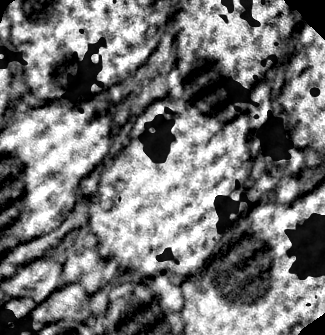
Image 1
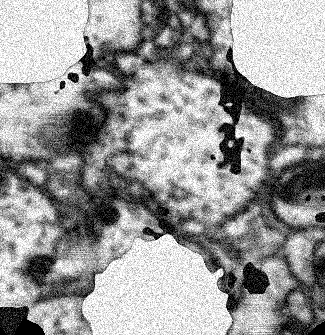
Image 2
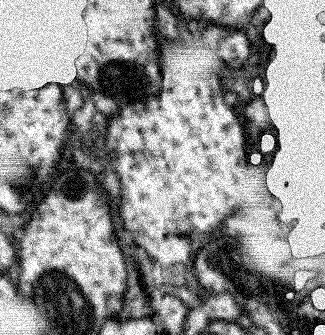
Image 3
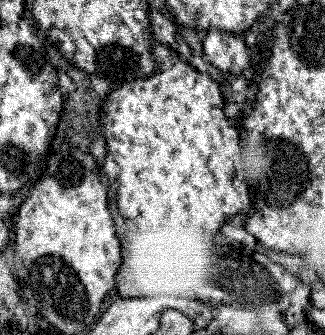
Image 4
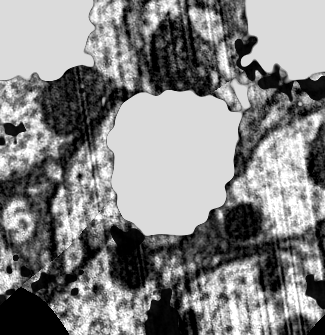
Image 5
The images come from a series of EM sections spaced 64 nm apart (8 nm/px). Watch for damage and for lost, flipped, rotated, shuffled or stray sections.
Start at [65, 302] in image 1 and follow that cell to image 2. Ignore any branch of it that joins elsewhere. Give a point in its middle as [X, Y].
[299, 248]

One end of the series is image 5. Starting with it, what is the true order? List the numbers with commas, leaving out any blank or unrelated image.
5, 4, 3, 2, 1

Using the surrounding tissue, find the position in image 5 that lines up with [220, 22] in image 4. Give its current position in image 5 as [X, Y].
[2, 239]

